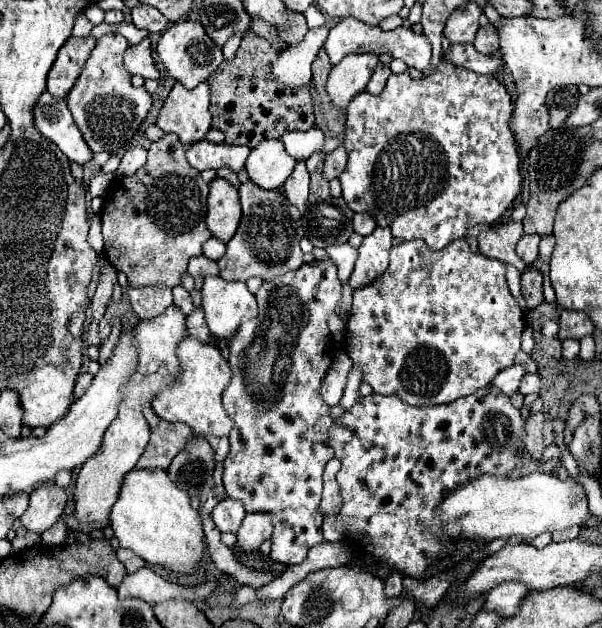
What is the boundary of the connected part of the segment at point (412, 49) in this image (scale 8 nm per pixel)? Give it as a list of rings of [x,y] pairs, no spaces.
[[[343,18],[339,20],[339,24],[335,24],[331,30],[329,30],[329,36],[327,36],[327,42],[325,42],[325,50],[331,58],[331,64],[337,64],[343,56],[347,54],[389,54],[393,58],[401,58],[407,66],[411,68],[417,68],[417,70],[425,70],[431,62],[431,44],[425,36],[421,34],[415,34],[409,26],[399,26],[395,30],[381,30],[379,26],[367,26],[363,22],[359,22],[357,18]]]

